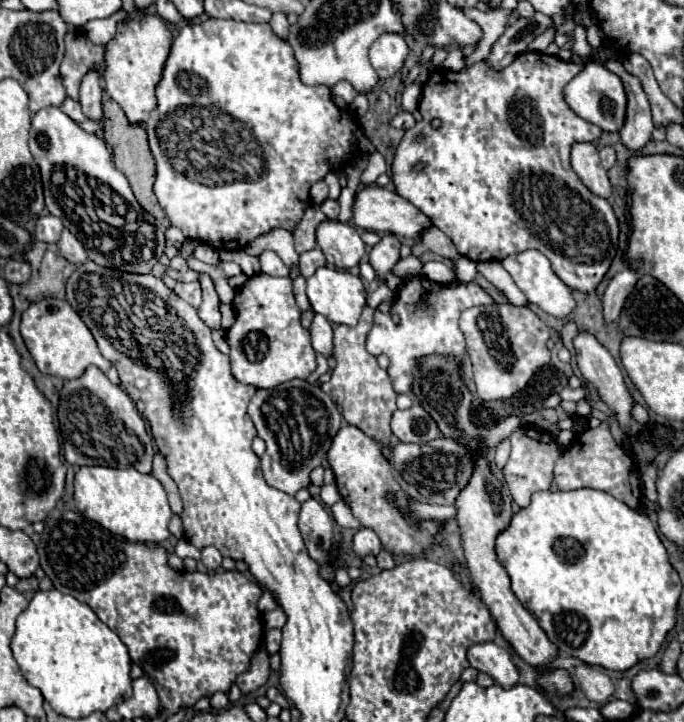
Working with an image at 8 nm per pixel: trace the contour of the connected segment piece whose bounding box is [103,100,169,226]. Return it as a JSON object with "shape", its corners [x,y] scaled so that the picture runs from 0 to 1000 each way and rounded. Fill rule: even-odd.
{"shape":[[[156,139],[151,144],[151,155],[154,155],[154,166],[151,166],[151,183],[154,183],[154,197],[162,199],[165,205],[165,222],[168,222],[168,230],[174,238],[180,238],[194,260],[194,269],[200,274],[200,280],[209,285],[209,291],[215,291],[230,307],[247,313],[244,302],[241,302],[241,294],[238,288],[232,285],[227,269],[224,269],[224,252],[227,252],[227,222],[221,216],[221,208],[218,208],[218,199],[215,199],[215,183],[212,183],[212,175],[206,172],[192,172],[177,147],[165,139]]]}

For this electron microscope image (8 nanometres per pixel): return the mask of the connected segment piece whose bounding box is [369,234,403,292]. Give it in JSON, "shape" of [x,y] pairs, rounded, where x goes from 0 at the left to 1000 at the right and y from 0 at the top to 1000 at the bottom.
{"shape":[[[563,324],[554,332],[554,338],[548,338],[539,349],[539,366],[548,371],[551,382],[560,385],[575,404],[580,404],[589,396],[589,388],[577,385],[572,380],[572,371],[583,360],[583,343],[586,343],[586,335],[580,332],[580,327],[577,324]]]}

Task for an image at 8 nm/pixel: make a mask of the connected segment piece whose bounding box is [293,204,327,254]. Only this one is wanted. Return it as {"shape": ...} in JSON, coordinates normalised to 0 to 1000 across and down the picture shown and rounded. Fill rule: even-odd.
{"shape":[[[463,283],[449,288],[443,305],[437,307],[437,313],[431,316],[431,324],[428,324],[431,327],[431,346],[434,346],[434,352],[443,352],[443,349],[458,346],[463,341],[461,319],[463,319],[466,307],[475,307],[475,305],[478,305],[478,299],[466,291]]]}

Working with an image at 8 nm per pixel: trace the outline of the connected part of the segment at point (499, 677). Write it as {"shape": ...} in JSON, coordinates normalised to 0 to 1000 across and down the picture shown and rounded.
{"shape":[[[724,889],[692,892],[683,903],[683,911],[692,925],[709,931],[735,953],[747,953],[759,945],[759,928],[750,917],[750,909]]]}

